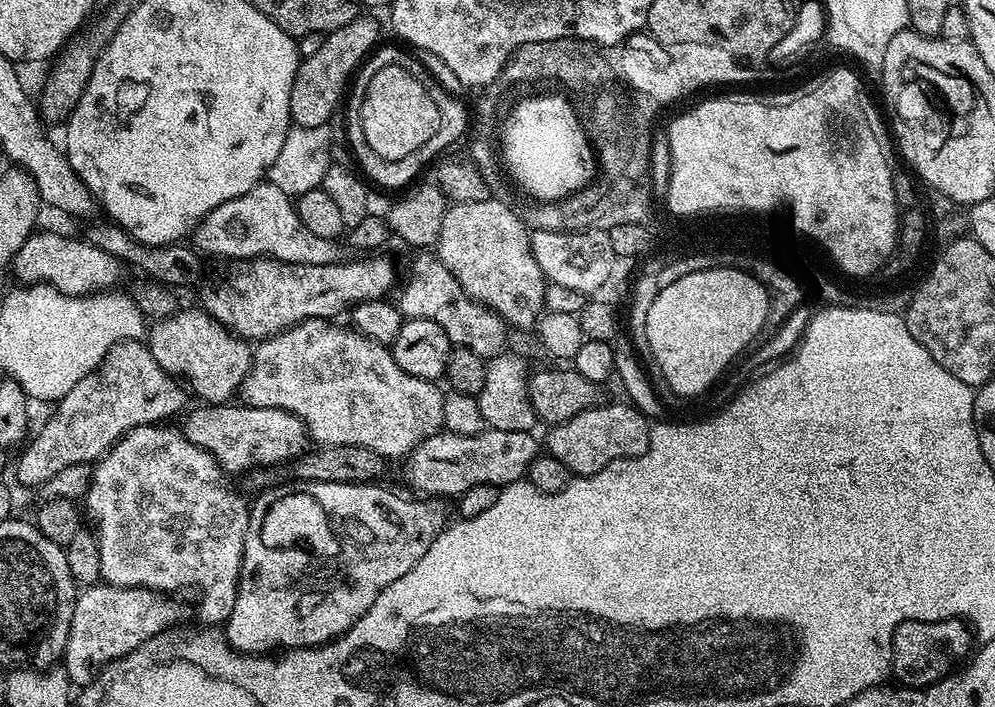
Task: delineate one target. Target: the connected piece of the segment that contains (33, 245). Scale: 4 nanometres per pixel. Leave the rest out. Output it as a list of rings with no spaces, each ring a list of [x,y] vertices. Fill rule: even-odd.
[[[37,230],[18,250],[10,265],[10,272],[21,285],[48,284],[67,296],[91,296],[117,287],[122,261],[106,250],[98,250],[90,241],[72,236],[59,236],[56,232]]]

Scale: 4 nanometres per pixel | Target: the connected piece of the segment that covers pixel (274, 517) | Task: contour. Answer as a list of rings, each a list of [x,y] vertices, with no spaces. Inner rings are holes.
[[[303,482],[300,488],[292,488],[289,492],[284,492],[268,508],[267,495],[260,496],[250,508],[248,518],[248,533],[244,543],[244,560],[240,563],[240,583],[236,589],[236,601],[234,610],[228,616],[222,628],[222,635],[227,640],[230,647],[237,652],[247,652],[249,654],[272,654],[277,650],[291,650],[294,648],[318,648],[321,644],[330,644],[338,636],[342,636],[358,618],[362,618],[374,606],[378,594],[390,582],[398,582],[402,574],[410,574],[414,570],[416,563],[430,550],[430,546],[435,542],[436,537],[442,531],[440,516],[431,508],[428,503],[420,498],[407,500],[404,496],[395,496],[388,488],[379,488],[379,483],[371,484],[339,484],[338,482]]]

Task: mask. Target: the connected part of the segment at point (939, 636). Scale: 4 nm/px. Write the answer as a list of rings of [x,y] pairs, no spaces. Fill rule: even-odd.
[[[907,620],[894,630],[891,675],[909,688],[927,688],[949,675],[973,651],[972,644],[974,648],[972,629],[963,620]]]

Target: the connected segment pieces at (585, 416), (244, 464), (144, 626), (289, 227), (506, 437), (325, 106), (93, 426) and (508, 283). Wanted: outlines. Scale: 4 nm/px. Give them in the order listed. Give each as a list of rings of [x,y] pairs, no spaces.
[[[601,402],[595,408],[582,410],[582,414],[566,422],[551,425],[547,432],[547,455],[558,458],[562,466],[572,471],[573,477],[587,478],[610,466],[610,462],[629,460],[646,454],[652,437],[652,424],[649,418],[628,402],[623,404]]]
[[[243,402],[204,404],[199,407],[183,417],[184,437],[194,442],[194,446],[209,452],[225,473],[247,474],[253,470],[275,469],[275,464],[291,465],[309,447],[310,437],[304,423],[286,410],[250,406]]]
[[[103,582],[85,587],[76,597],[62,661],[71,683],[76,686],[90,684],[100,667],[132,653],[148,640],[165,633],[162,631],[172,625],[182,612],[179,604],[172,600],[175,599],[148,588],[114,587]]]
[[[269,182],[256,184],[250,190],[246,190],[246,194],[230,198],[230,202],[222,202],[222,206],[216,206],[196,225],[190,240],[193,240],[191,243],[201,253],[225,256],[225,261],[228,262],[271,258],[287,264],[322,266],[337,263],[341,259],[341,245],[335,240],[310,234],[310,230],[302,224],[302,218],[296,213],[293,197]]]
[[[489,427],[473,436],[441,430],[423,440],[413,452],[408,453],[403,461],[404,476],[408,479],[409,486],[416,491],[413,493],[423,494],[425,497],[458,498],[474,486],[512,484],[515,480],[525,479],[530,462],[534,462],[534,458],[541,451],[541,441],[539,444],[534,437],[532,432]]]
[[[357,15],[356,20],[342,26],[342,30],[327,33],[322,47],[315,54],[301,59],[294,78],[294,86],[290,90],[290,114],[293,125],[322,127],[331,121],[330,118],[335,114],[336,107],[339,104],[341,107],[349,91],[354,73],[364,63],[369,53],[381,43],[380,24],[372,16],[375,15]]]
[[[123,340],[120,344],[114,345],[106,354],[104,361],[90,374],[86,374],[86,378],[82,378],[82,382],[78,382],[74,390],[67,392],[53,407],[56,409],[53,410],[52,417],[41,426],[37,436],[35,433],[27,441],[26,447],[19,453],[21,456],[16,464],[17,478],[36,490],[48,479],[53,478],[54,474],[61,473],[66,466],[75,466],[78,463],[91,465],[104,453],[109,452],[130,430],[147,424],[168,422],[175,412],[183,413],[184,392],[186,396],[185,385],[177,377],[162,370],[158,362],[154,362],[154,354],[150,354],[147,343]]]
[[[489,198],[482,202],[452,204],[446,218],[442,218],[442,234],[438,234],[434,252],[446,266],[446,270],[450,270],[454,278],[458,278],[462,290],[466,290],[470,298],[474,298],[480,304],[485,304],[490,311],[497,312],[504,319],[504,323],[513,329],[528,328],[531,324],[533,327],[545,311],[546,281],[532,253],[529,229],[521,213],[515,212],[502,201]]]

